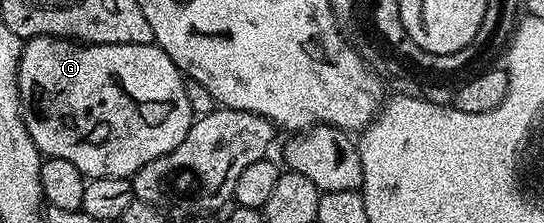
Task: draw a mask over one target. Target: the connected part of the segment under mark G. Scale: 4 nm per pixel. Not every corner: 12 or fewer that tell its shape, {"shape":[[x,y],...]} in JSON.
{"shape":[[37,35],[22,120],[46,157],[130,179],[192,122],[154,43]]}

